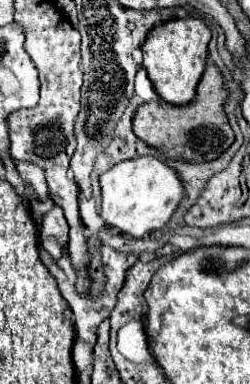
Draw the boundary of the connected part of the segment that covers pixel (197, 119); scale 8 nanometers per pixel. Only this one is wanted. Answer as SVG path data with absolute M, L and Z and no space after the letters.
M208 57L204 65L204 75L198 83L196 97L188 105L168 105L162 99L154 99L148 103L142 103L132 121L134 135L144 141L146 145L152 145L168 159L186 159L186 161L212 161L220 157L234 141L234 133L228 125L226 113L222 109L226 99L226 91L222 89L222 75L218 67Z

